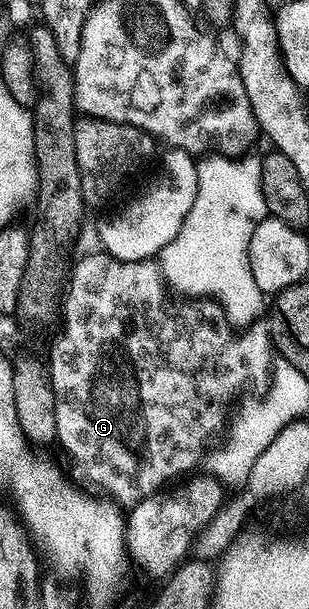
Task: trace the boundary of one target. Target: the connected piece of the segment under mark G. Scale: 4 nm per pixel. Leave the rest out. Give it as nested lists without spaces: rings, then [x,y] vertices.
[[[82,256],[75,262],[74,269],[72,267],[69,269],[68,283],[65,285],[64,295],[60,301],[62,329],[59,330],[58,337],[55,338],[54,345],[50,348],[50,356],[48,355],[50,380],[56,402],[56,430],[58,431],[56,440],[59,445],[62,443],[63,450],[70,455],[70,460],[78,467],[79,474],[92,487],[107,492],[111,496],[109,499],[115,505],[133,506],[139,504],[144,498],[161,493],[171,482],[177,481],[197,469],[194,467],[205,458],[210,443],[221,432],[223,435],[232,416],[230,407],[233,406],[234,399],[245,388],[260,387],[259,389],[261,389],[263,387],[262,364],[273,365],[276,353],[274,343],[270,340],[270,329],[265,323],[255,322],[241,330],[236,330],[235,325],[231,324],[226,317],[225,309],[217,300],[213,298],[179,298],[172,294],[165,277],[162,276],[161,263],[155,262],[153,259],[101,259],[97,260],[94,256]]]

